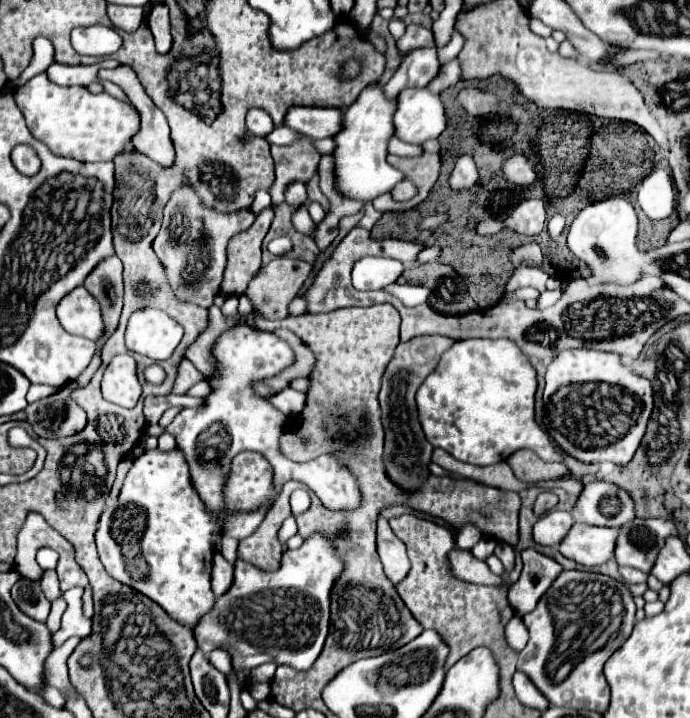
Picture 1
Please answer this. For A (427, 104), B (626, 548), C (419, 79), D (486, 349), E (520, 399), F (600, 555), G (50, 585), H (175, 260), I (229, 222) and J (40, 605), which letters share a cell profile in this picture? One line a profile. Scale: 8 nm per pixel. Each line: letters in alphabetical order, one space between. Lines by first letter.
A
B
C
D E
F
G
H I
J

